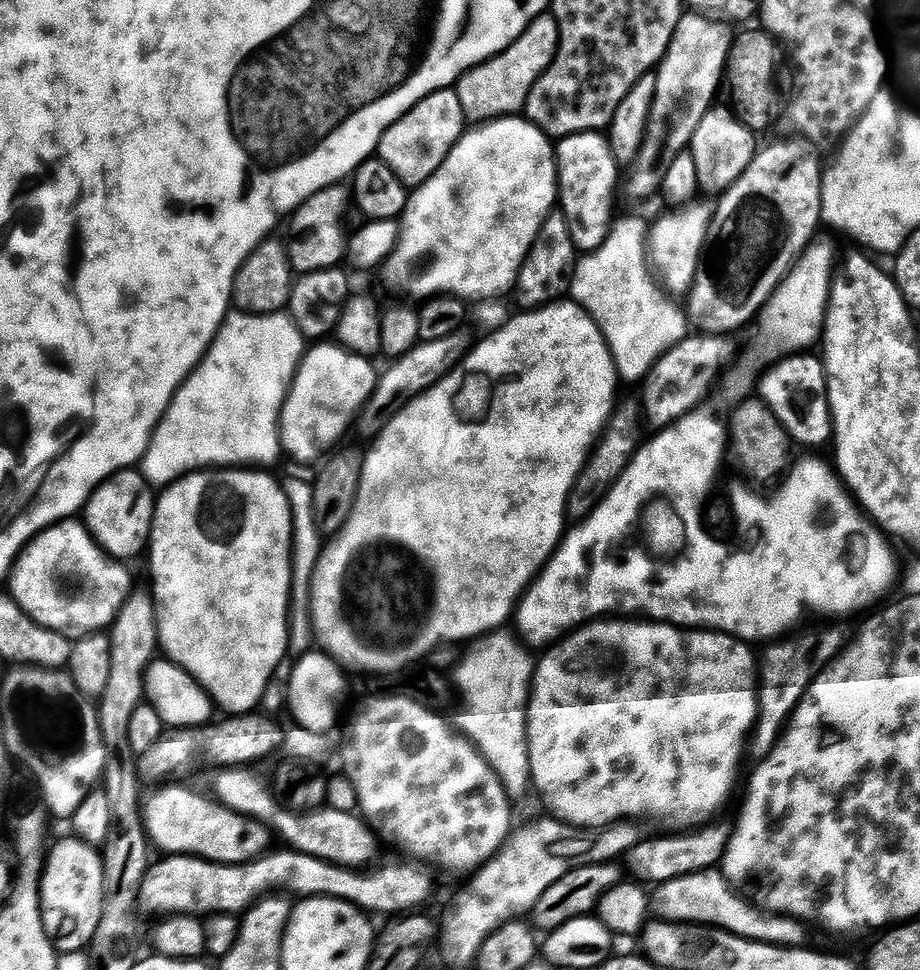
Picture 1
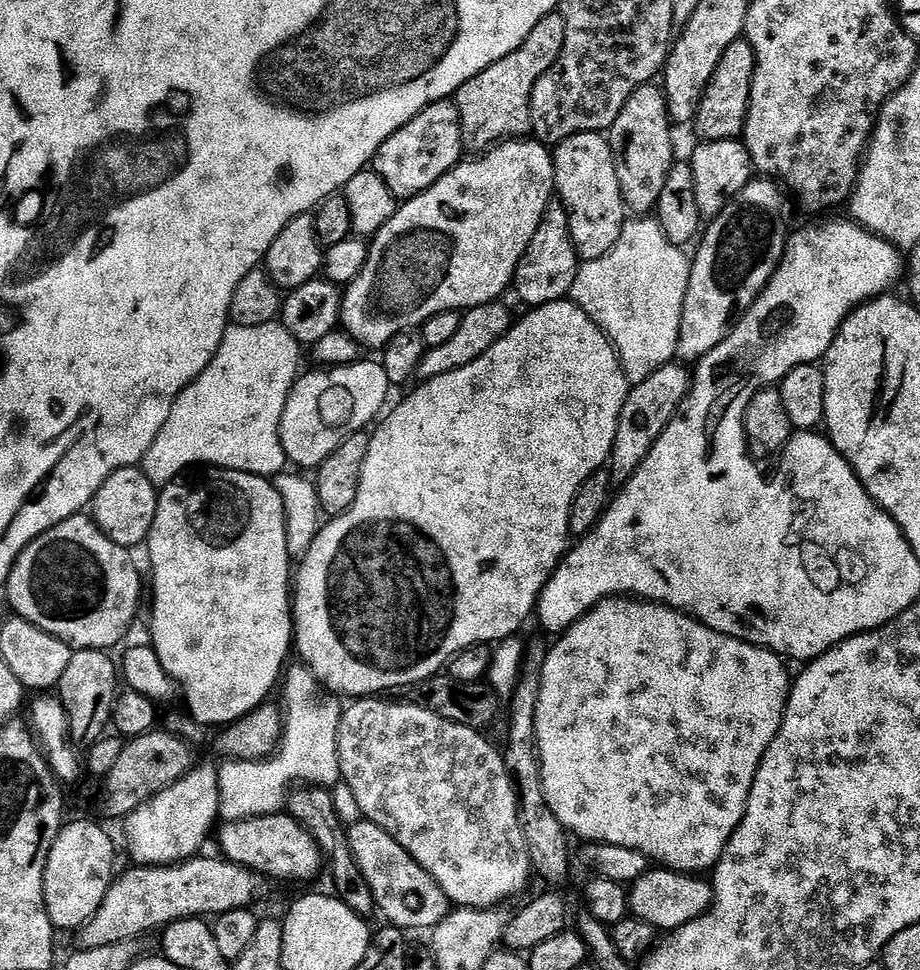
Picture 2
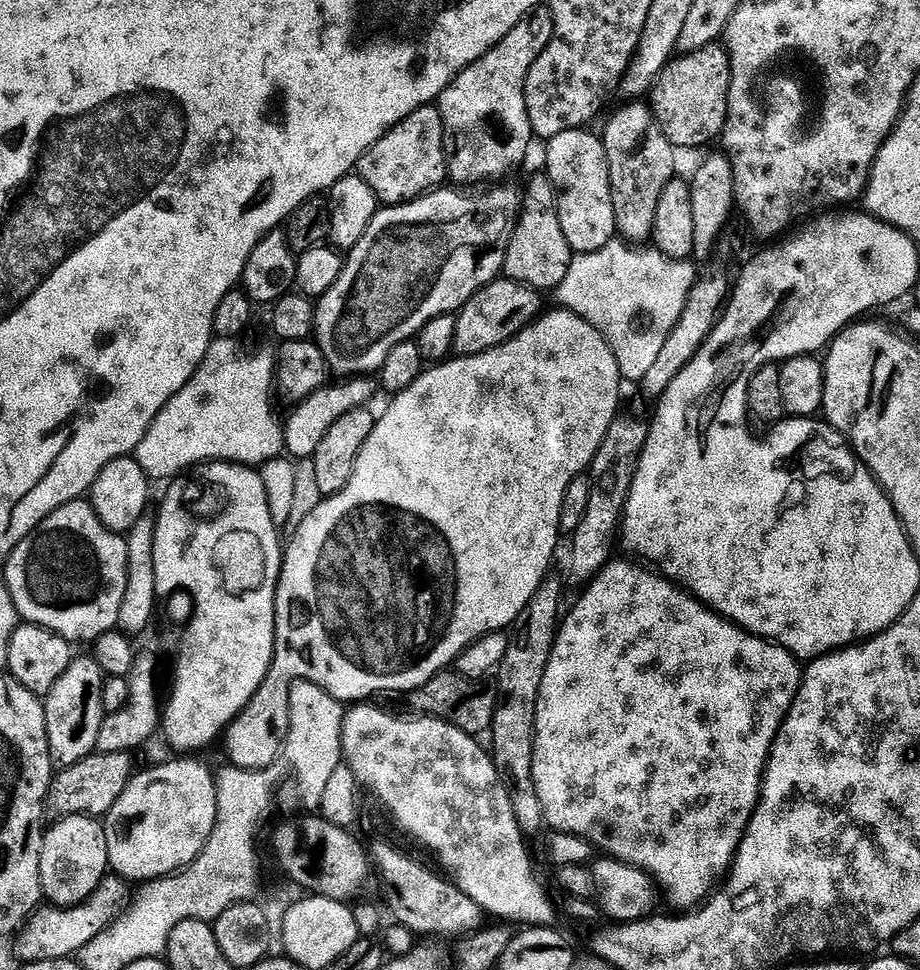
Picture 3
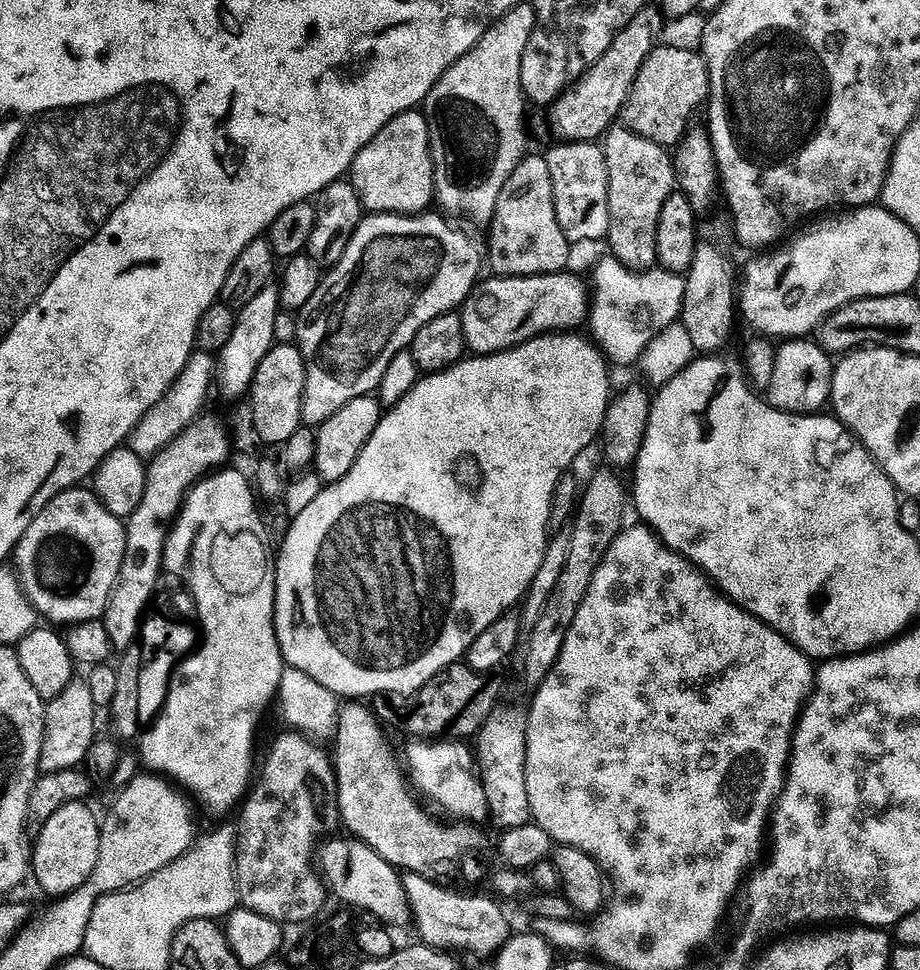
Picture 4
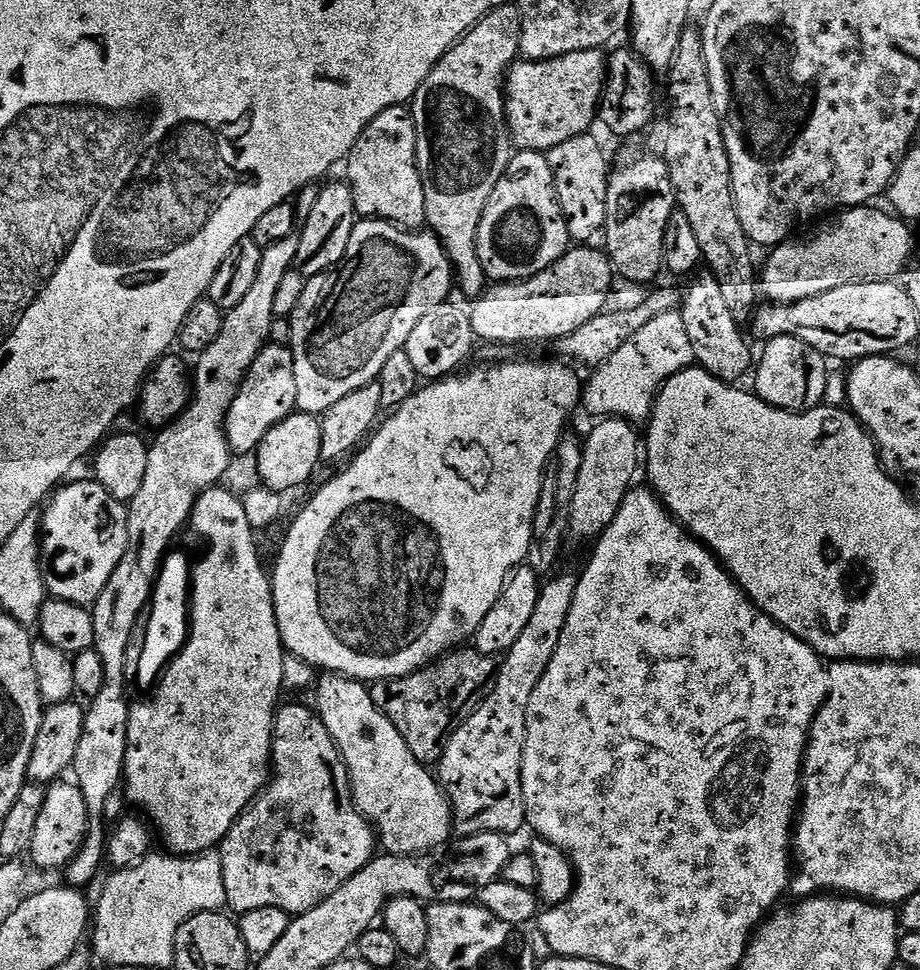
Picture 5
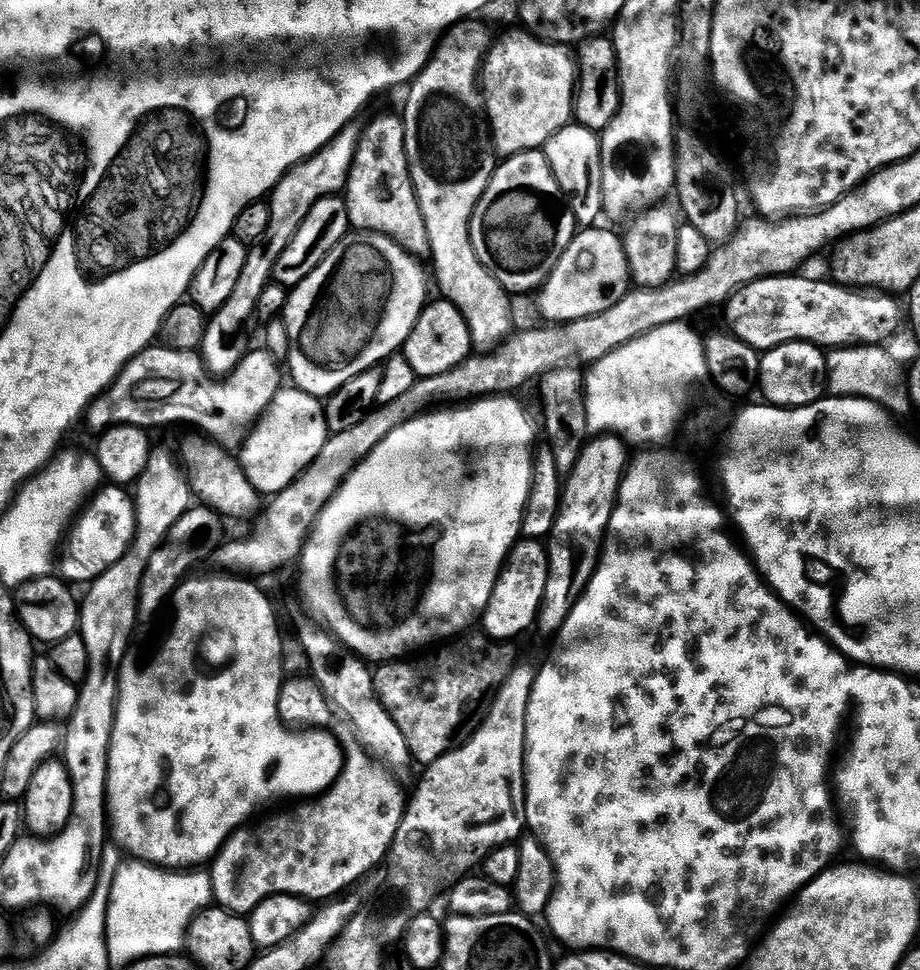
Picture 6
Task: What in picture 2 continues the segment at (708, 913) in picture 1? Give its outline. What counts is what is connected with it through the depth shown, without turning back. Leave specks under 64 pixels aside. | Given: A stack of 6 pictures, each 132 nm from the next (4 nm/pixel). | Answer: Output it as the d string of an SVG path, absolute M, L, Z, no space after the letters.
M663 866L653 867L636 879L628 892L628 907L637 920L653 924L655 929L675 930L703 916L712 906L712 885L700 874L689 874Z

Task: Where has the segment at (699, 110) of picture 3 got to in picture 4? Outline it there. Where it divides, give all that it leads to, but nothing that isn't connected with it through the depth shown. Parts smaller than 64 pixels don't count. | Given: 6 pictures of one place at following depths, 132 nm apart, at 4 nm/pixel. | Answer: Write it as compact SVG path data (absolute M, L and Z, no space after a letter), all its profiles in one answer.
M658 46L642 62L642 70L634 78L634 86L624 103L623 127L665 150L675 149L688 136L696 111L705 107L710 86L708 61L699 51Z

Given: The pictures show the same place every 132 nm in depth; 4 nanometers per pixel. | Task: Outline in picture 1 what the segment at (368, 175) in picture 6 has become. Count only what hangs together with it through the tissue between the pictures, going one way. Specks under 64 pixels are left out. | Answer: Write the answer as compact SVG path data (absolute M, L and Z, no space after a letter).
M443 88L440 92L422 98L394 126L382 134L378 149L378 158L398 174L405 188L415 190L422 187L430 177L446 162L450 150L459 142L466 131L466 121L462 102L452 88Z

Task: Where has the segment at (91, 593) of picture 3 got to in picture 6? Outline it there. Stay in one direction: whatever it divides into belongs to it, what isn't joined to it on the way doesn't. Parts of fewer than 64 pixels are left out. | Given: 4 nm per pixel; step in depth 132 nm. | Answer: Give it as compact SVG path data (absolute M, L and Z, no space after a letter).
M120 486L101 487L81 511L58 564L59 575L65 581L71 582L73 585L84 583L87 585L89 582L97 580L106 570L110 570L110 566L114 566L128 553L128 549L136 539L138 527L133 497L129 493L127 496L124 492L127 491Z

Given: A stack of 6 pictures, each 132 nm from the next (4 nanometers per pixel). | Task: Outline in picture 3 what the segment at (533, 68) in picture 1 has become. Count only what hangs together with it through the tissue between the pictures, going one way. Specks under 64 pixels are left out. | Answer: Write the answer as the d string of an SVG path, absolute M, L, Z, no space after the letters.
M546 6L535 8L530 14L526 14L522 18L522 22L518 26L514 26L514 30L510 30L510 34L506 34L506 38L502 38L502 42L498 42L486 54L482 54L482 58L478 58L478 62L474 62L469 68L464 68L456 75L452 84L440 96L438 107L442 114L442 126L444 127L444 153L450 158L450 168L460 180L470 180L472 182L484 178L492 172L492 160L488 156L504 156L504 164L508 168L512 168L515 164L520 164L524 160L524 155L528 152L528 147L534 143L532 135L532 127L530 126L530 114L526 114L526 94L524 87L526 86L526 78L530 74L530 66L534 66L534 62L538 58L538 54L542 54L542 50L546 50L546 46L550 42L550 38L554 34L554 22L552 21L552 12Z

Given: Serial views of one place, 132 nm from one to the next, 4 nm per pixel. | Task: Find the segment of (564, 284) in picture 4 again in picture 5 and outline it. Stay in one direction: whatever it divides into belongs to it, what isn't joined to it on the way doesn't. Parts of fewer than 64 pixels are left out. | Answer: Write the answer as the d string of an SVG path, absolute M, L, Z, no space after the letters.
M572 246L565 252L558 263L547 272L532 277L527 282L500 282L489 287L485 295L471 305L470 315L477 337L484 340L509 340L516 344L519 340L549 340L555 342L569 336L578 326L586 326L595 316L605 311L604 303L608 300L608 291L612 288L614 267L603 251L592 246Z

